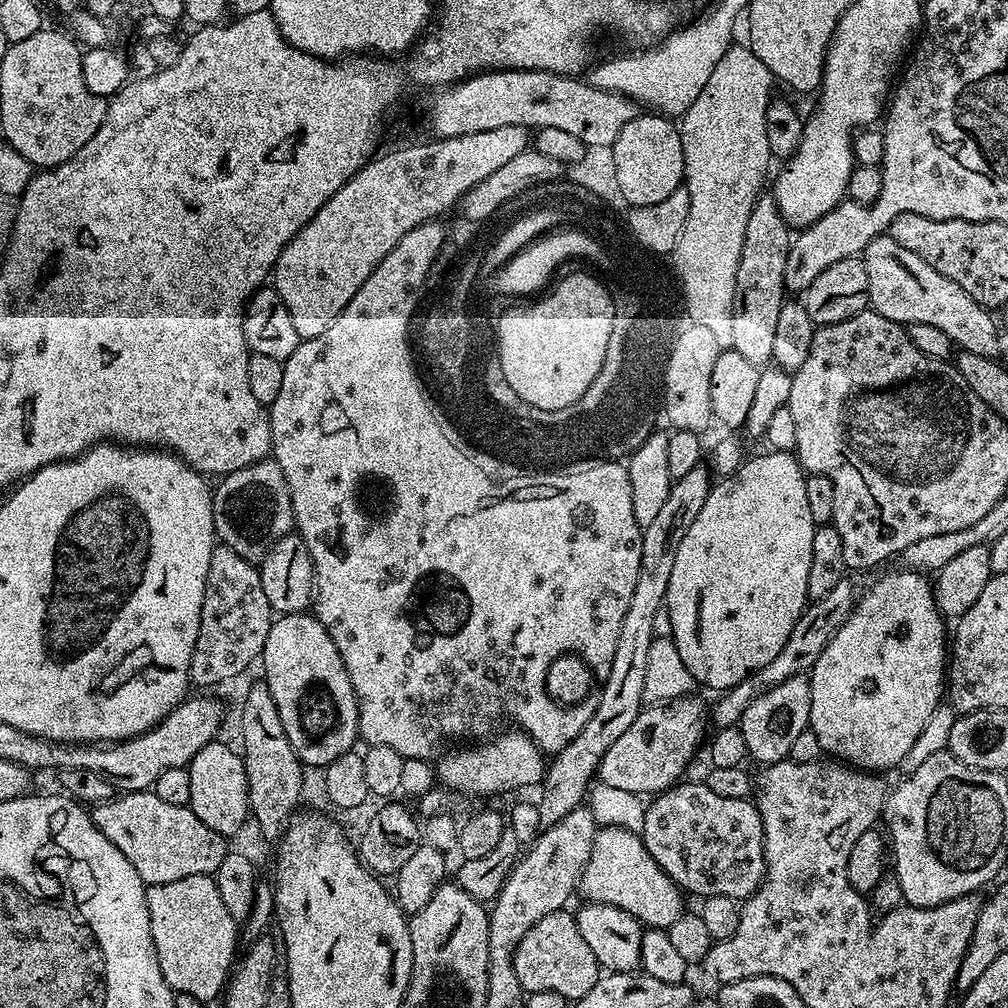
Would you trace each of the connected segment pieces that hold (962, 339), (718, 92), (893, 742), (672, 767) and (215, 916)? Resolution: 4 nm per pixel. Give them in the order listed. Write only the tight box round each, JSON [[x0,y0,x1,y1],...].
[[862,234,1000,355],[678,42,774,350],[810,570,946,774],[599,694,706,794],[144,876,238,1000]]

